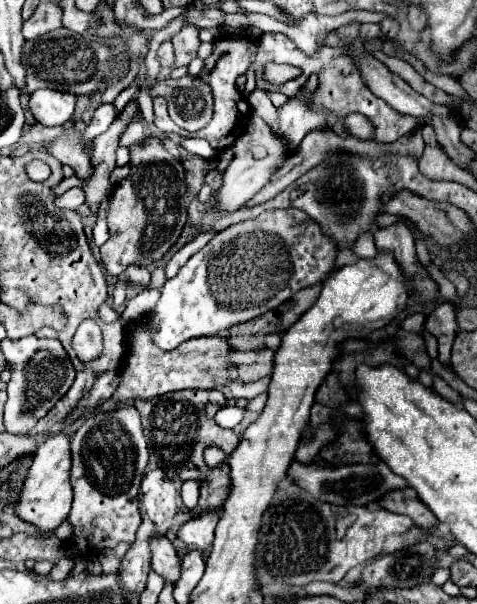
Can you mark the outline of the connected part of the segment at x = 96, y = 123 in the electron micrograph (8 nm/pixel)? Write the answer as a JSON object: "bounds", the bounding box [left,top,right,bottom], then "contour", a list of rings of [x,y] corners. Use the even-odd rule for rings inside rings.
{"bounds":[83,104,117,142],"contour":[[[101,104],[101,106],[95,110],[93,120],[91,120],[91,124],[87,126],[87,130],[85,130],[83,142],[95,140],[99,134],[103,134],[103,132],[109,128],[109,124],[111,124],[115,118],[117,118],[117,114],[115,114],[113,104]]]}

